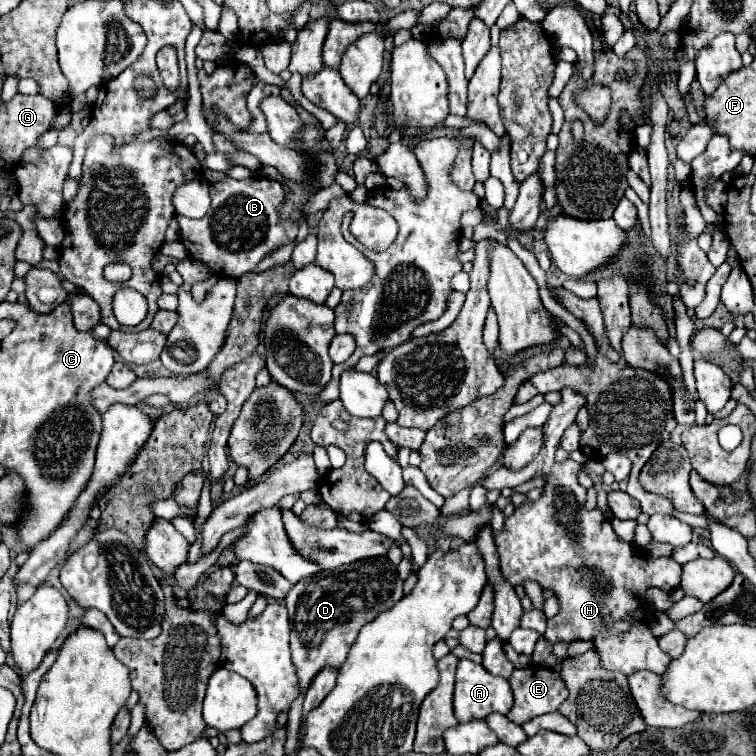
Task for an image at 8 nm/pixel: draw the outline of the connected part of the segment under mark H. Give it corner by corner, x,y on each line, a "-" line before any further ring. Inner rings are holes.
562,389
562,401
552,407
548,421
542,427
544,443
536,459
516,473
510,469
498,469
482,481
488,491
501,491
507,486
525,483
534,475
546,475
548,479
542,489
544,493
536,503
522,503
514,515
508,517
502,531
494,531
496,553
500,557
498,567
512,587
524,585
524,581
536,581
543,590
551,589
556,593
560,601
560,613
548,621
548,633
544,635
550,643
594,639
594,649
600,653
602,665
606,669
622,671
626,675
646,669
664,675
672,657
658,647
658,641
646,623
630,619
628,611
642,605
640,597
644,597
644,591
650,587
650,583
656,583
658,589
674,589
680,585
682,567
672,557
646,561
644,555
634,555
630,543
616,539
610,521
600,523
600,517
604,515
598,509
584,509
586,489
576,481
576,475
582,469
580,463
554,461
554,451
558,449
564,429
574,423
576,413
584,405
586,397
582,393
576,393
574,389
-
616,619
630,621
632,629
622,635
610,635
608,629

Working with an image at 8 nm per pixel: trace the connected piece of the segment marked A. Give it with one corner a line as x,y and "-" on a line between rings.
462,659
458,663
456,671
456,691
454,691
454,713
460,723
474,721
474,719
486,719
490,713
502,713
506,715
514,705
512,689
508,679
496,677
488,673
482,665
476,665
468,659

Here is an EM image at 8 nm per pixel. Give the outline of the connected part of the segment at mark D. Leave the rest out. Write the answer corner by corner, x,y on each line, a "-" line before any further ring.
386,557
326,569
316,577
298,581
286,597
286,607
290,617
290,651
300,693
306,693
322,669
340,669
358,631
400,599
402,579
396,575
392,581
392,563

